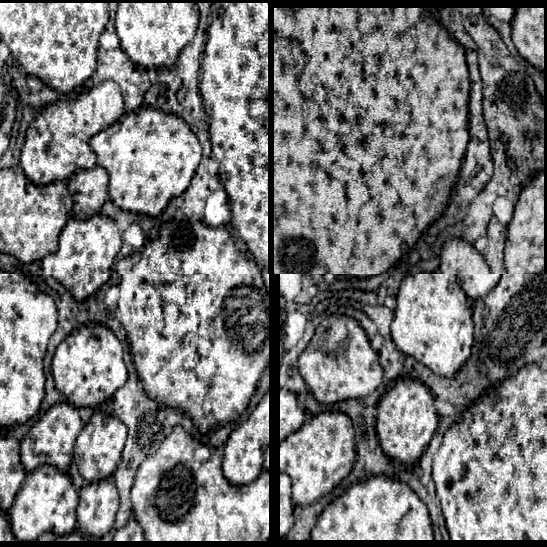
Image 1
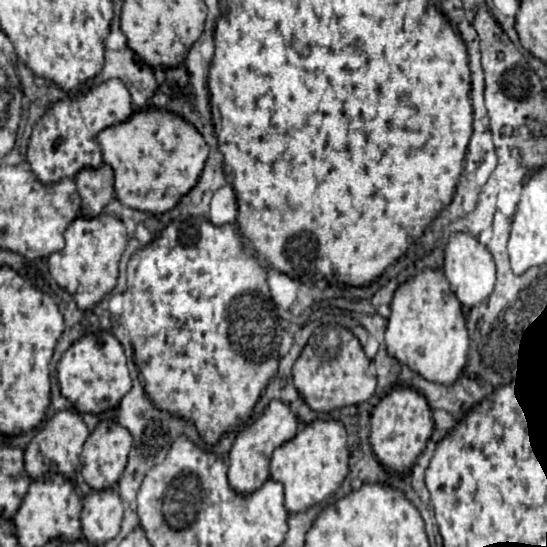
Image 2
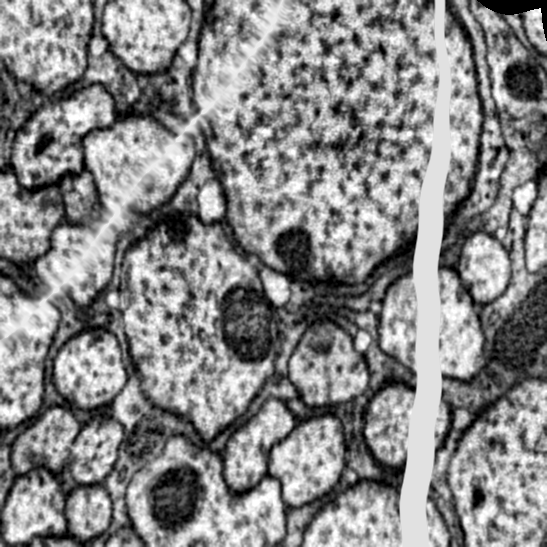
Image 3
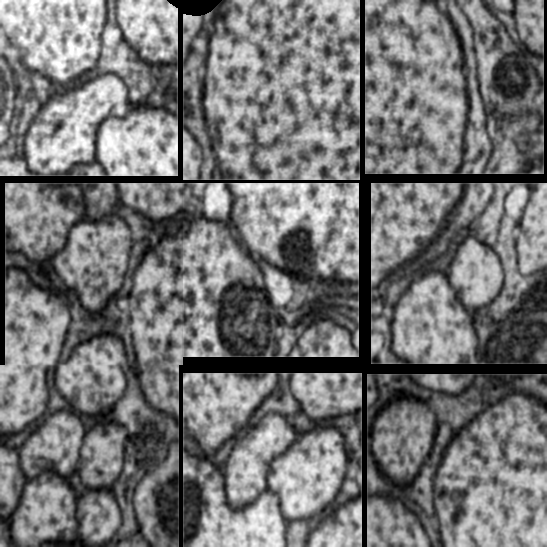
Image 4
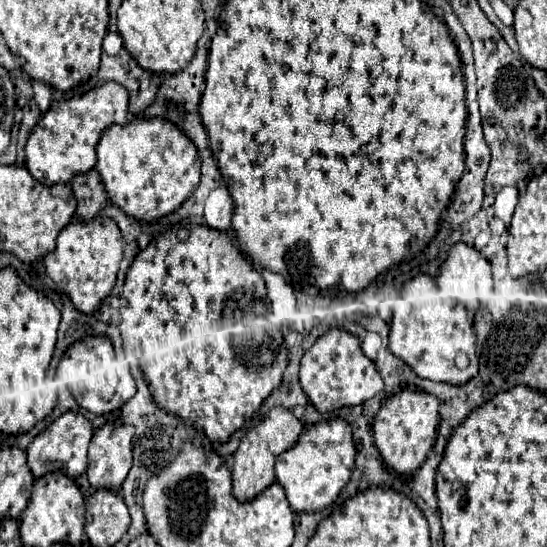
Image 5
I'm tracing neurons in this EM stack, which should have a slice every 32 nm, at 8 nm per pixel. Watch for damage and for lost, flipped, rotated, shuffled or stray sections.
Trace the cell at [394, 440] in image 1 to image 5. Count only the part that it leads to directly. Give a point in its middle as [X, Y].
[405, 429]

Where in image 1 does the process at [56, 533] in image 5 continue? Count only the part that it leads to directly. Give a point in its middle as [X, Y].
[46, 503]

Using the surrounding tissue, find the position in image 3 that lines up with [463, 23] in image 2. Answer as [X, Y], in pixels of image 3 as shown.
[470, 18]

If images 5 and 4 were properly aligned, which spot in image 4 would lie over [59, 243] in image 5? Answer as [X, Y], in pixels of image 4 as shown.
[69, 243]

